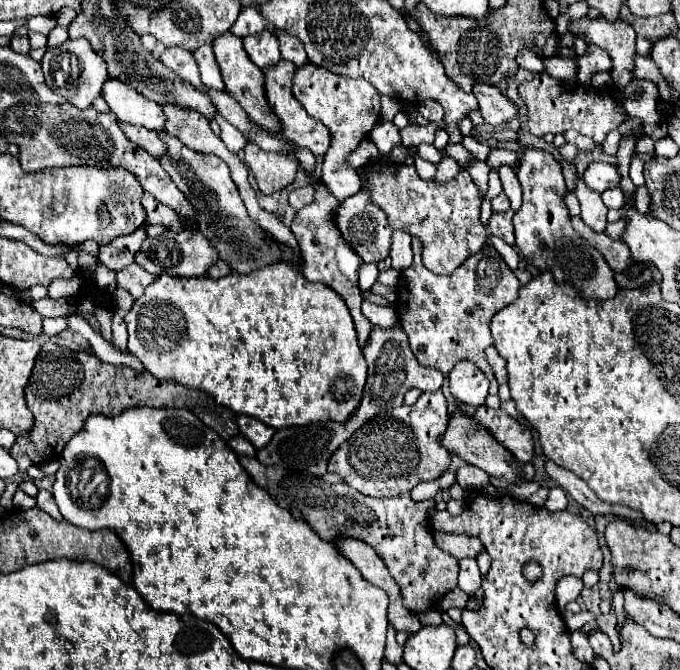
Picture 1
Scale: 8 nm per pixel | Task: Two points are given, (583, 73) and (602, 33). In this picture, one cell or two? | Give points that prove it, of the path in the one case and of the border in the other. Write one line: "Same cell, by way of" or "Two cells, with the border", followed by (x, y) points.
Two cells, with the border (588, 44), (595, 44), (596, 46), (599, 46), (600, 48), (606, 50), (606, 52), (610, 54), (610, 58), (612, 58), (612, 71), (610, 73)

